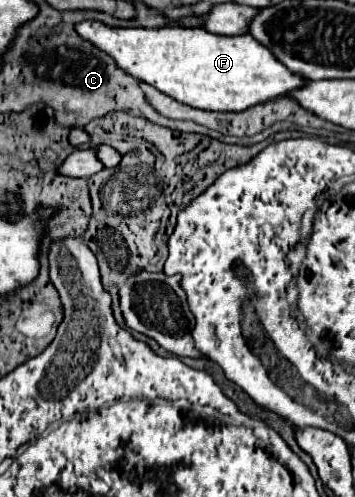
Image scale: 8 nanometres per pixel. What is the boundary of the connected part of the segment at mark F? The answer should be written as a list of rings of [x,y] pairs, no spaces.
[[[99,21],[75,25],[79,37],[113,57],[127,75],[153,85],[165,95],[205,111],[243,111],[273,97],[283,97],[303,85],[303,77],[291,73],[275,55],[245,35],[215,35],[203,27],[109,27]]]

